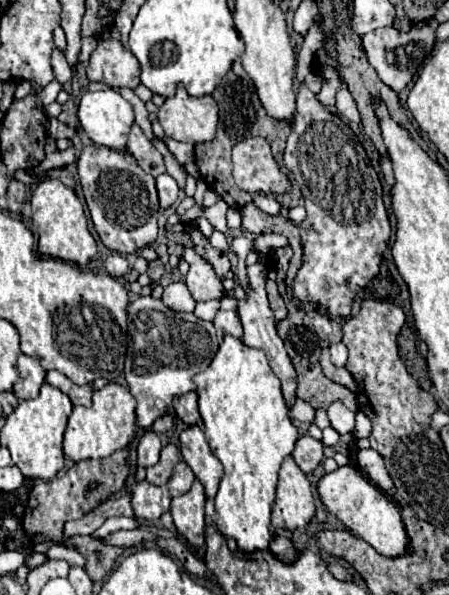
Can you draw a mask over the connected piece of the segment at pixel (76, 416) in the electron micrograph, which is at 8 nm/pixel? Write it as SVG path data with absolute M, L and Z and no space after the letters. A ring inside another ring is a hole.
M109 383L103 389L95 391L91 407L73 407L69 425L65 431L63 451L71 461L83 459L105 459L117 449L127 449L137 435L137 415L135 415L135 397L127 387Z

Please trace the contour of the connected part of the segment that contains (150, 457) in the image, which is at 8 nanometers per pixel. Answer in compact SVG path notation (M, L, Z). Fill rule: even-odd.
M145 433L137 445L137 465L139 467L151 467L159 461L161 441L157 433Z

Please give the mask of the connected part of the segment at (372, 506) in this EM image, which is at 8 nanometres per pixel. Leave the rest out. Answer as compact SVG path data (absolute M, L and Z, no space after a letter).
M345 465L337 467L331 473L325 473L317 481L319 497L329 513L333 513L351 533L365 539L371 547L375 547L385 557L399 557L407 553L407 533L403 529L403 521L395 503L371 481L367 481L355 467Z

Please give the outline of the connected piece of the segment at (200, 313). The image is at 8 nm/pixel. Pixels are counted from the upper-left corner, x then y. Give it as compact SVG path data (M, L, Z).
M215 299L215 301L201 301L201 303L197 303L197 307L195 307L193 313L199 319L203 319L203 321L211 321L217 311L219 311L219 301Z

